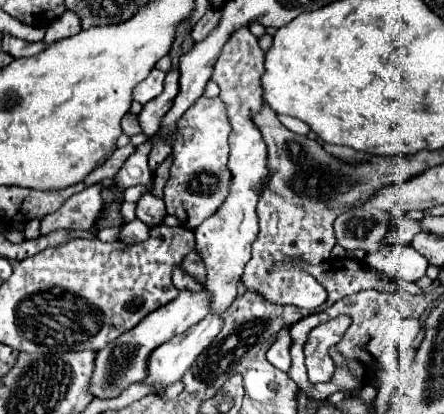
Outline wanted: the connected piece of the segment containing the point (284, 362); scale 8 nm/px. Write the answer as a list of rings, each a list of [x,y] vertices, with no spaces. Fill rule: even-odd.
[[[284,325],[278,333],[276,333],[276,341],[270,345],[270,349],[266,351],[266,359],[282,369],[282,371],[288,371],[290,369],[290,345],[292,345],[292,339],[290,339],[290,333],[288,333],[288,327]]]

